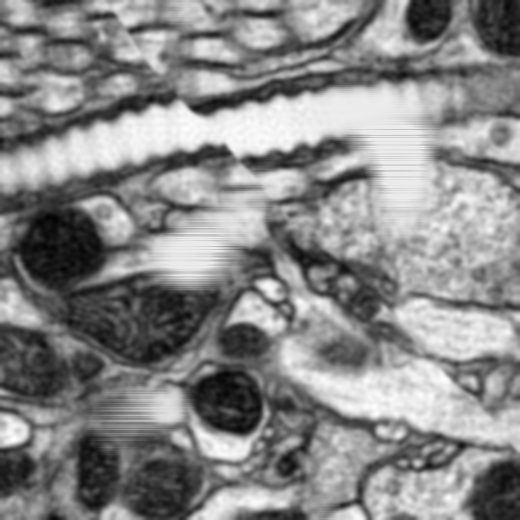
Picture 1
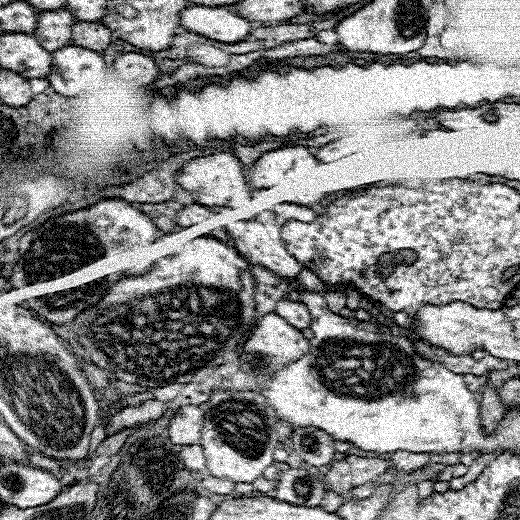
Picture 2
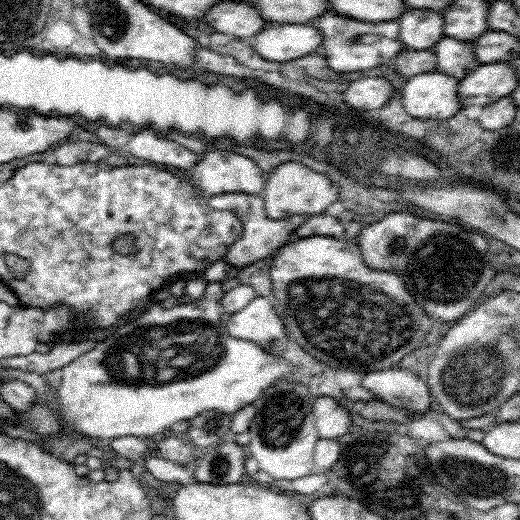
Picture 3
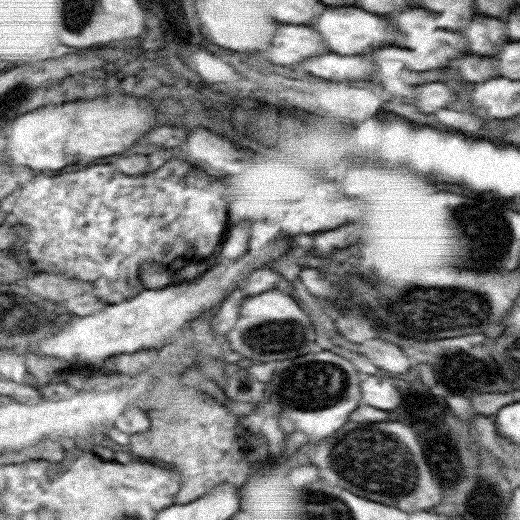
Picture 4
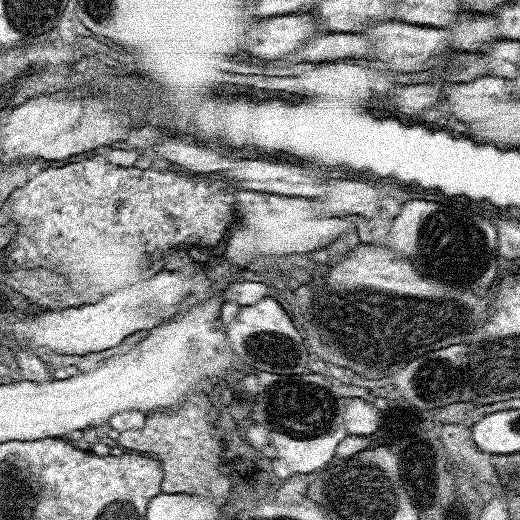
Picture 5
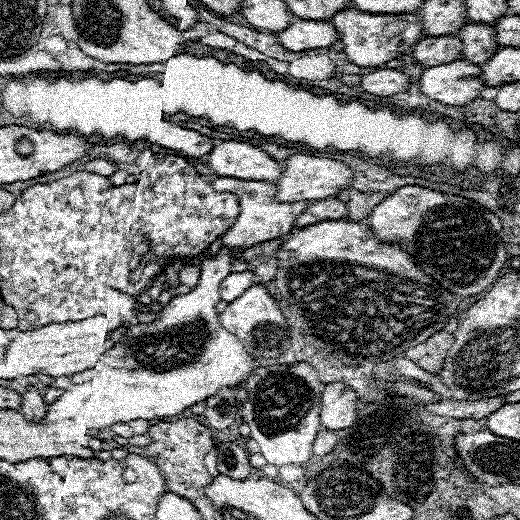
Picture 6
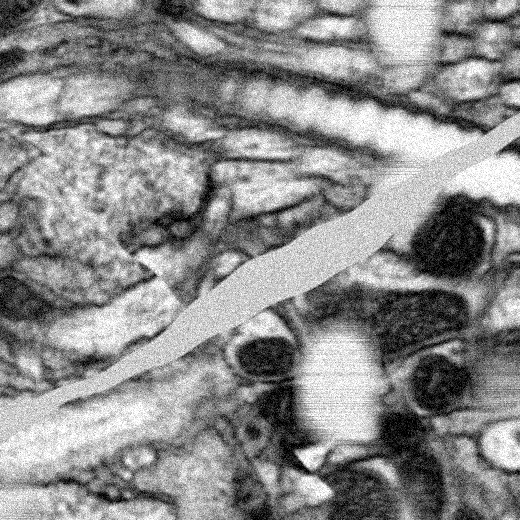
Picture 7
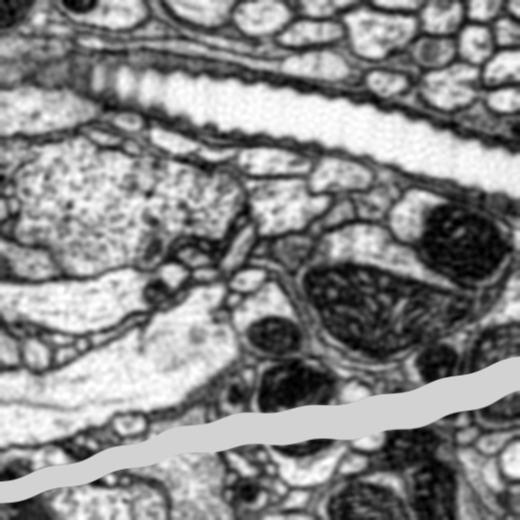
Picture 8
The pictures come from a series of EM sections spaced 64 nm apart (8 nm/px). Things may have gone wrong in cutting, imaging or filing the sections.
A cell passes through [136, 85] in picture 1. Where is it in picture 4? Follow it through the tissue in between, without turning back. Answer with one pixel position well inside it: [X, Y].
[433, 96]

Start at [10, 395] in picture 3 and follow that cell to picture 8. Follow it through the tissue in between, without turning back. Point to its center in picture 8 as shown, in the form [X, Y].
[9, 351]

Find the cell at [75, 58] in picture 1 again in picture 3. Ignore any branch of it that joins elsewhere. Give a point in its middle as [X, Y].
[411, 63]

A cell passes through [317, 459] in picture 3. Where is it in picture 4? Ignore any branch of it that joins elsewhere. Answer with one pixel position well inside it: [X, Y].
[363, 414]

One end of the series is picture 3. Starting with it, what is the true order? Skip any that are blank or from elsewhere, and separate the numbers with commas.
3, 2, 6, 1, 8, 5, 7, 4

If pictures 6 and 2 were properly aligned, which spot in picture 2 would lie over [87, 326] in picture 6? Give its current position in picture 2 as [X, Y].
[431, 307]

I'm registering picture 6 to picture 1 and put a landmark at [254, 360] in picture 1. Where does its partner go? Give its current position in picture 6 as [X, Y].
[256, 358]

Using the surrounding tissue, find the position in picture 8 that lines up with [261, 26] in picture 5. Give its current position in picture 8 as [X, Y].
[255, 5]

